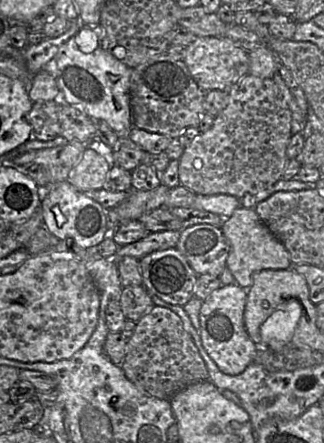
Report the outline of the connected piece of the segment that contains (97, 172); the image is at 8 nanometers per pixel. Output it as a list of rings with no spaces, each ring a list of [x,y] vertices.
[[[87,147],[67,179],[77,190],[88,192],[103,188],[111,165],[95,150]]]

